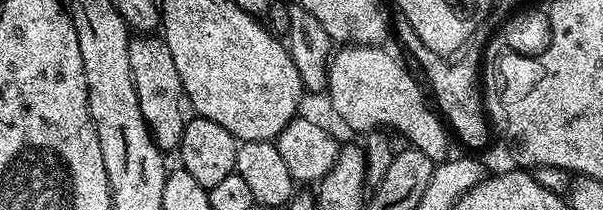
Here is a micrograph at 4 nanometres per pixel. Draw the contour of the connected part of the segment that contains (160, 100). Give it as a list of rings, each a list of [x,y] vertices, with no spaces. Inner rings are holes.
[[[154,33],[131,38],[128,49],[128,65],[132,65],[132,81],[136,85],[136,101],[140,101],[140,113],[144,117],[146,128],[150,131],[151,139],[159,151],[173,152],[182,139],[184,92],[180,73],[176,73],[176,61],[172,61],[172,53],[168,49],[166,40]]]

